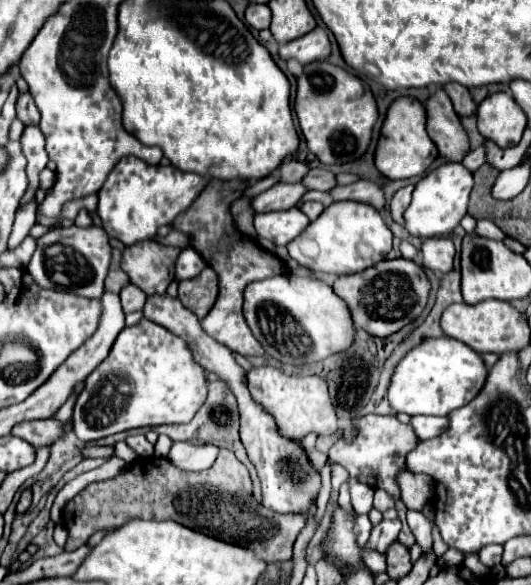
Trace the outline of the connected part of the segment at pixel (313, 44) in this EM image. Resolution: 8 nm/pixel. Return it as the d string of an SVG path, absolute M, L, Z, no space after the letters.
M317 27L315 31L309 31L307 35L291 43L283 43L279 47L281 59L297 59L303 65L313 61L323 61L329 57L329 53L331 53L329 37L327 37L327 31L321 27Z

